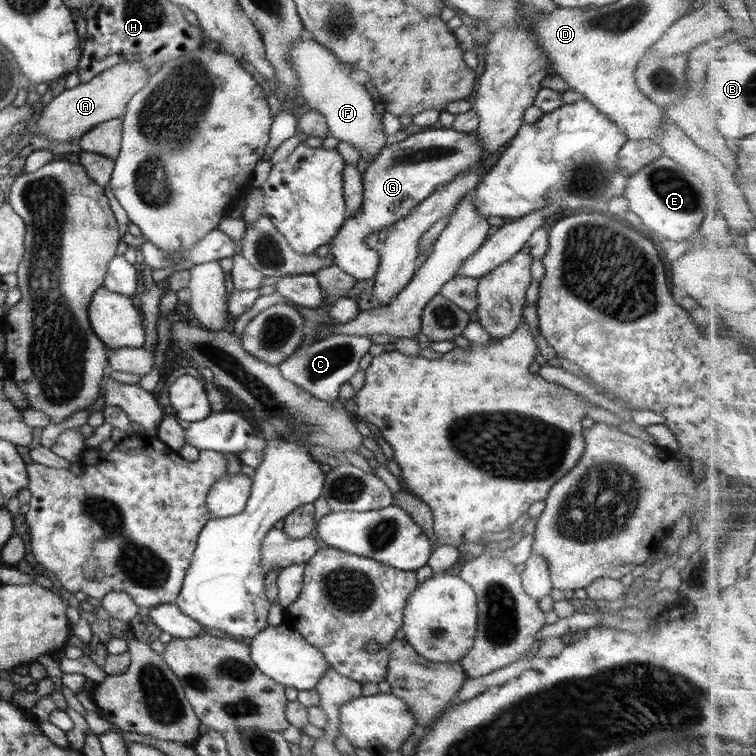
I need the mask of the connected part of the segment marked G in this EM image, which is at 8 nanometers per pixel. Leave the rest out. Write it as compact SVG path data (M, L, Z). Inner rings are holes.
M443 127L439 130L425 129L408 136L401 142L389 141L379 150L379 154L368 162L367 168L360 174L362 192L359 212L355 212L355 216L351 216L351 218L345 218L343 224L339 226L337 234L327 242L330 246L327 255L331 257L333 266L337 266L342 272L349 274L356 282L373 279L378 266L375 256L365 248L363 243L367 234L376 230L379 232L382 226L392 228L395 221L405 217L415 205L418 205L425 197L429 196L434 186L447 184L449 180L453 180L453 176L459 176L459 174L467 172L473 164L477 164L483 158L483 149L481 149L479 143L475 131L456 132Z

